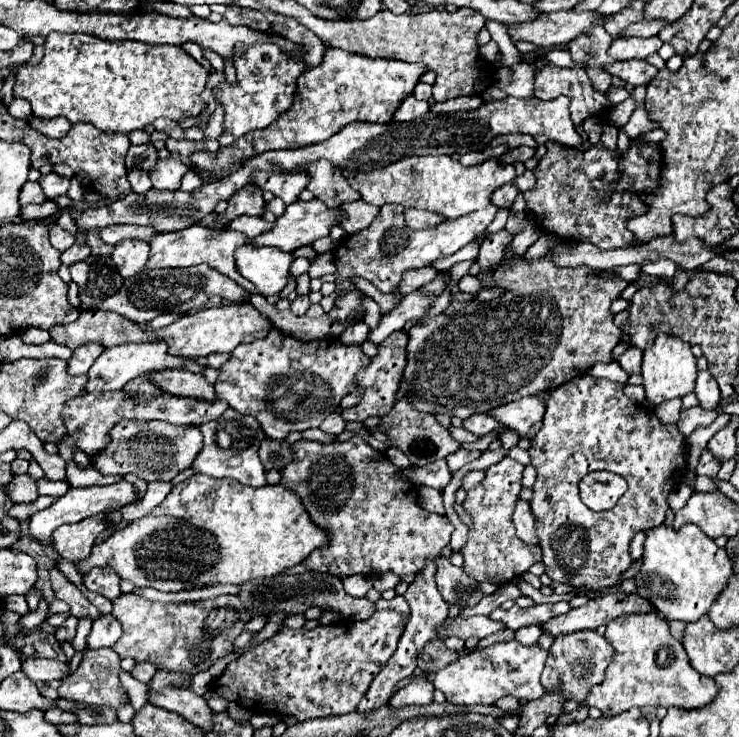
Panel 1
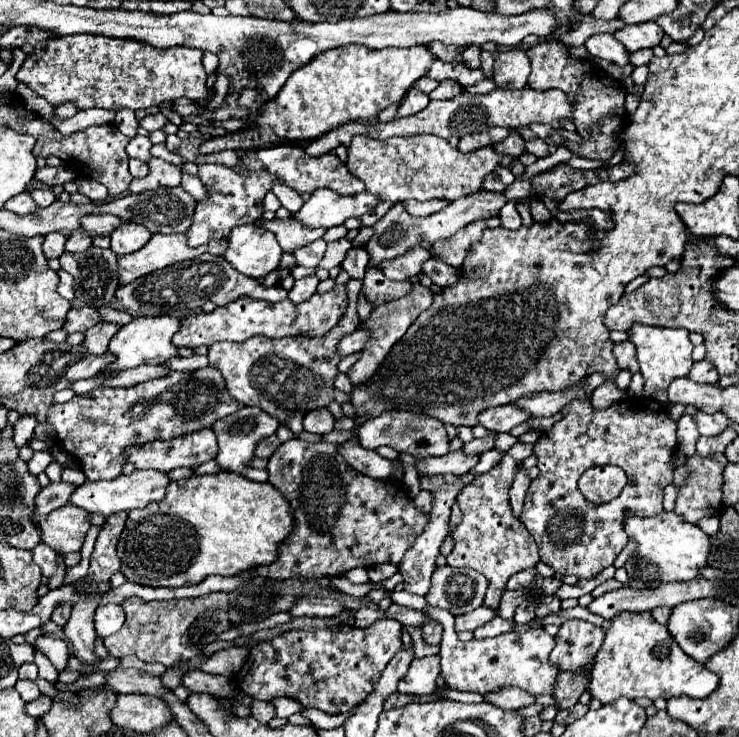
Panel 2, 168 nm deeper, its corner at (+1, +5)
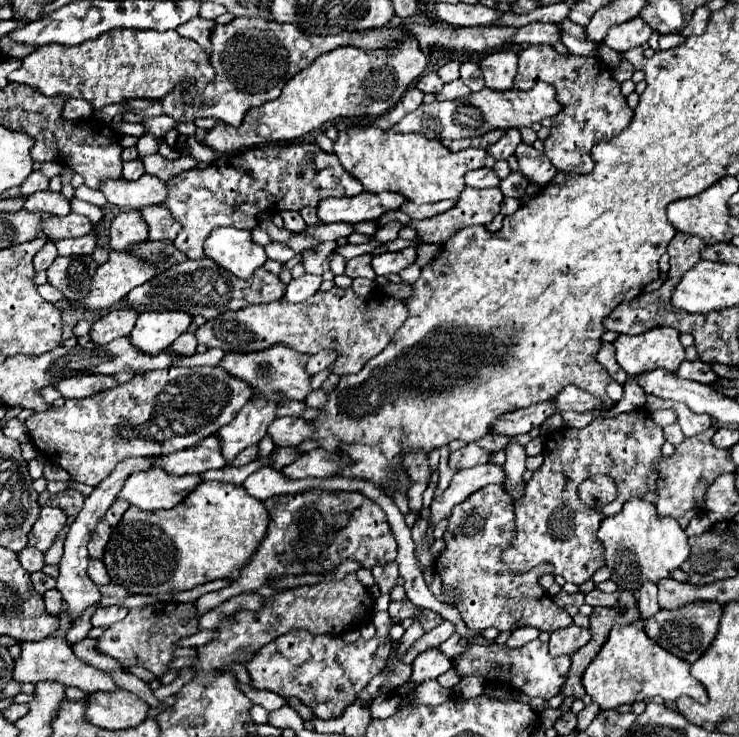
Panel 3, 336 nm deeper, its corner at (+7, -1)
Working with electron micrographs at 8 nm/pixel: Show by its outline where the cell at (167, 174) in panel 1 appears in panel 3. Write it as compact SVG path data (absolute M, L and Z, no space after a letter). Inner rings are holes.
M144 174L140 180L130 182L124 178L106 180L100 186L100 192L106 200L118 208L142 208L150 204L160 204L166 198L166 184L150 174Z

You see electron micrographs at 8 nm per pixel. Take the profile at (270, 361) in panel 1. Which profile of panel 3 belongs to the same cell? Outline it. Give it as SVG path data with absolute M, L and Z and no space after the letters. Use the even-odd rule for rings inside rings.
M274 346L274 348L268 348L268 350L262 350L262 352L248 352L248 354L226 354L226 358L220 362L222 368L226 368L232 376L238 376L242 380L246 380L252 388L254 388L254 396L266 396L270 402L278 404L280 400L284 398L290 398L290 400L298 400L298 402L304 402L304 398L308 396L308 392L312 392L310 388L310 376L306 374L304 366L306 366L306 360L308 360L308 354L300 354L300 352L294 352L286 346Z

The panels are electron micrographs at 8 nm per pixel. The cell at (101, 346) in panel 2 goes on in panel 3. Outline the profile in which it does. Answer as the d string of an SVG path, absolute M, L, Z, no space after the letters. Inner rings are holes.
M124 308L124 310L110 310L106 316L96 320L90 328L90 338L94 344L106 344L114 338L128 336L136 324L138 312Z

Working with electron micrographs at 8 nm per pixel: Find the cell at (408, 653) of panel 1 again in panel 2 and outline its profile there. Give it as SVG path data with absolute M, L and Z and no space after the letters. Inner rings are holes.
M468 472L468 474L460 476L460 482L462 482L460 486L444 484L442 488L438 488L438 490L434 492L434 510L430 512L430 522L428 522L426 530L416 538L414 546L404 554L404 558L402 558L400 566L398 566L400 574L404 576L404 590L406 590L406 592L410 592L410 594L420 594L420 596L426 596L426 594L428 594L428 590L430 590L430 576L432 576L432 572L434 572L434 568L436 568L436 558L440 556L440 546L442 546L444 538L448 536L450 506L454 504L454 500L456 500L458 492L462 490L462 486L470 484L472 480L474 480L474 474Z

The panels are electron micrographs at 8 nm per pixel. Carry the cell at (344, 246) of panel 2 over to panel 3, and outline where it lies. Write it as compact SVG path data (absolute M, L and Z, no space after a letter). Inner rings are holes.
M372 240L370 244L360 244L360 246L356 246L356 244L346 244L346 246L338 246L336 248L336 254L340 254L340 256L344 256L344 258L354 258L354 256L360 256L360 254L368 254L368 252L374 252L374 250L378 250L378 248L382 248L382 244L378 242L378 240Z

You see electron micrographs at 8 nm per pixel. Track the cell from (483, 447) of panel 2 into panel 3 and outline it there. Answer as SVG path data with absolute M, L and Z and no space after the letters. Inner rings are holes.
M490 434L482 440L478 440L478 446L486 448L488 452L498 452L498 450L504 450L506 444L510 442L510 436L504 436L504 434Z

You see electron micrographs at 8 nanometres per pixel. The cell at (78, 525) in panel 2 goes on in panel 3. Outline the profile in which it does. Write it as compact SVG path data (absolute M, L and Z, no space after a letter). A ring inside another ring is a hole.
M48 506L40 508L38 520L28 534L30 540L28 544L38 548L40 552L46 552L64 526L66 526L66 514L60 508L48 508Z

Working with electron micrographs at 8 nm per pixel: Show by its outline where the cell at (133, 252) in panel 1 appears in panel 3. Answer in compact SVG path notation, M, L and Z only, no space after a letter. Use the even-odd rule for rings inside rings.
M128 210L118 214L110 226L110 248L126 250L134 242L142 242L148 238L148 226L142 220L140 210Z

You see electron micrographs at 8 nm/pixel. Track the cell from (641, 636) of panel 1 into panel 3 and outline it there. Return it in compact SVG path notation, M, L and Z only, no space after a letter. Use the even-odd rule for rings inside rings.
M616 624L612 628L608 642L586 668L582 684L586 688L586 694L592 696L592 702L596 702L602 710L610 710L620 704L634 704L656 696L660 696L662 700L676 700L686 694L700 704L708 702L706 688L702 688L702 684L690 674L690 664L654 644L654 640L650 640L638 624Z

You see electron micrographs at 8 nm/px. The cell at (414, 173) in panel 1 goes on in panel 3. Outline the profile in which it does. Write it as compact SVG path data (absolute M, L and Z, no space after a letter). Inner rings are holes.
M354 126L342 130L334 142L334 152L346 172L362 182L366 192L398 192L412 202L440 202L458 198L464 188L464 174L484 166L486 152L482 148L468 148L460 152L448 150L440 140L422 134L392 132L376 126Z

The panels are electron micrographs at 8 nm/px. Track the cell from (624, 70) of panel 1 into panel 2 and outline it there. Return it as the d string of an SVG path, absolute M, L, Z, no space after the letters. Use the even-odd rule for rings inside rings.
M598 34L598 36L592 36L586 40L584 44L588 48L588 52L596 58L602 58L602 60L608 60L612 64L618 64L618 66L628 66L630 64L630 52L614 40L612 34Z

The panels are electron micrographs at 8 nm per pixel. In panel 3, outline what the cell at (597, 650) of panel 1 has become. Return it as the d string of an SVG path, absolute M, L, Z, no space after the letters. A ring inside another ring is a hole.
M568 626L560 628L550 636L550 654L552 656L562 656L562 654L572 654L590 640L590 630L580 628L580 626Z

